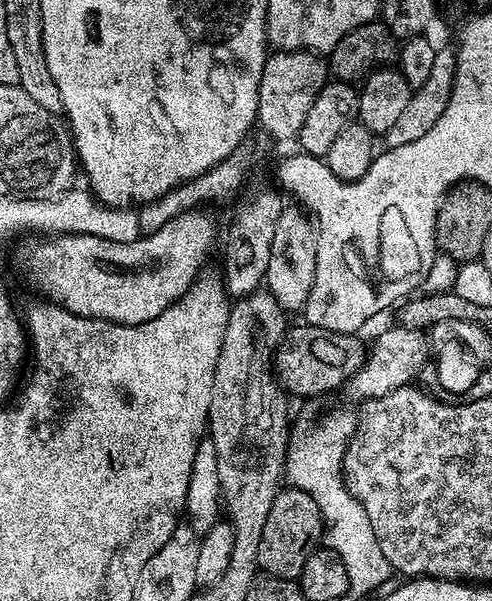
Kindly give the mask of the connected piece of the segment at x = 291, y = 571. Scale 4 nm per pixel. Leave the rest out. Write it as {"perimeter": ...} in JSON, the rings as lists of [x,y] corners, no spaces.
{"perimeter":[[[291,485],[277,490],[274,503],[270,505],[270,513],[266,513],[266,523],[262,525],[261,540],[258,541],[259,570],[265,575],[295,580],[321,542],[324,530],[324,519],[310,493],[299,491]]]}

